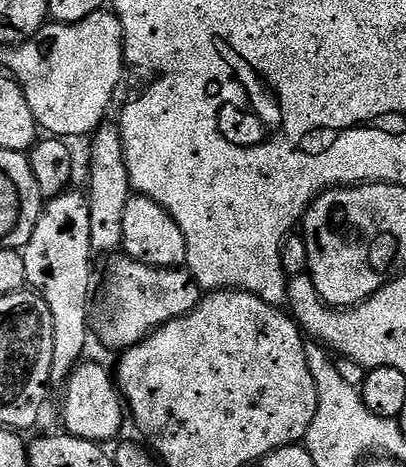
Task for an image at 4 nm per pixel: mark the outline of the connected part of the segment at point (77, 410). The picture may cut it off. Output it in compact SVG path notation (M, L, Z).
M80 363L73 369L71 376L67 379L63 392L63 424L66 435L76 436L82 440L88 440L94 444L110 445L110 440L120 439L119 431L123 428L123 416L125 420L125 404L121 399L121 393L116 381L99 364Z

